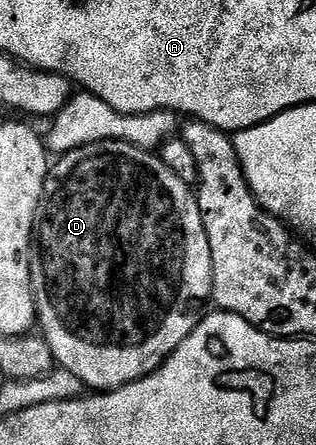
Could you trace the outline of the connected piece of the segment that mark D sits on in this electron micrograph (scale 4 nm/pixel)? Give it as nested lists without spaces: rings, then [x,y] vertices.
[[[96,141],[93,145],[85,145],[81,149],[72,149],[69,153],[60,154],[60,156],[52,162],[49,174],[45,180],[45,186],[43,187],[41,205],[37,208],[37,219],[33,226],[33,243],[29,254],[29,270],[31,271],[31,283],[33,284],[33,298],[37,304],[37,320],[39,322],[40,336],[44,337],[47,344],[51,347],[54,362],[56,362],[60,368],[71,371],[71,375],[78,377],[86,387],[93,391],[122,389],[123,386],[130,385],[133,381],[143,379],[149,373],[155,372],[156,369],[181,346],[183,339],[187,339],[187,335],[191,335],[191,331],[203,316],[203,310],[201,310],[201,308],[203,308],[205,304],[208,306],[213,296],[211,243],[207,243],[207,231],[203,227],[203,215],[199,211],[196,192],[194,192],[190,185],[183,183],[183,179],[179,179],[179,175],[175,175],[175,171],[171,171],[171,167],[164,165],[156,152],[148,149],[140,149],[131,143],[123,143],[122,141]]]

